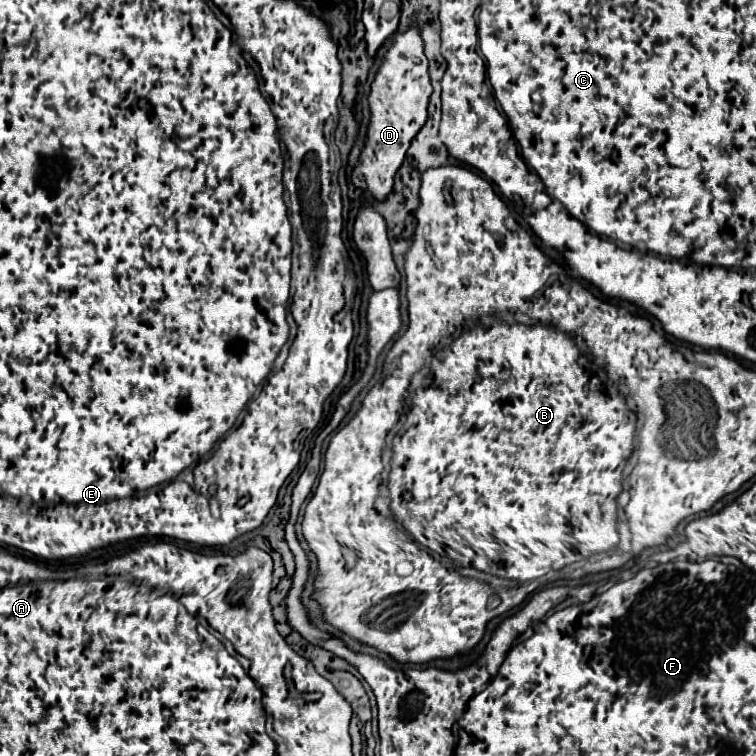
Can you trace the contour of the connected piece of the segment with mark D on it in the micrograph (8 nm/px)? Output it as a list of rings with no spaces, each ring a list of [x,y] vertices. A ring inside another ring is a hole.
[[[408,25],[404,33],[396,33],[392,45],[388,47],[384,61],[370,85],[370,125],[366,131],[364,149],[354,165],[352,183],[354,187],[366,191],[376,201],[384,201],[394,187],[394,175],[400,169],[404,155],[410,147],[414,135],[426,123],[426,109],[432,95],[432,85],[428,77],[428,59],[424,55],[424,41],[416,25]]]

